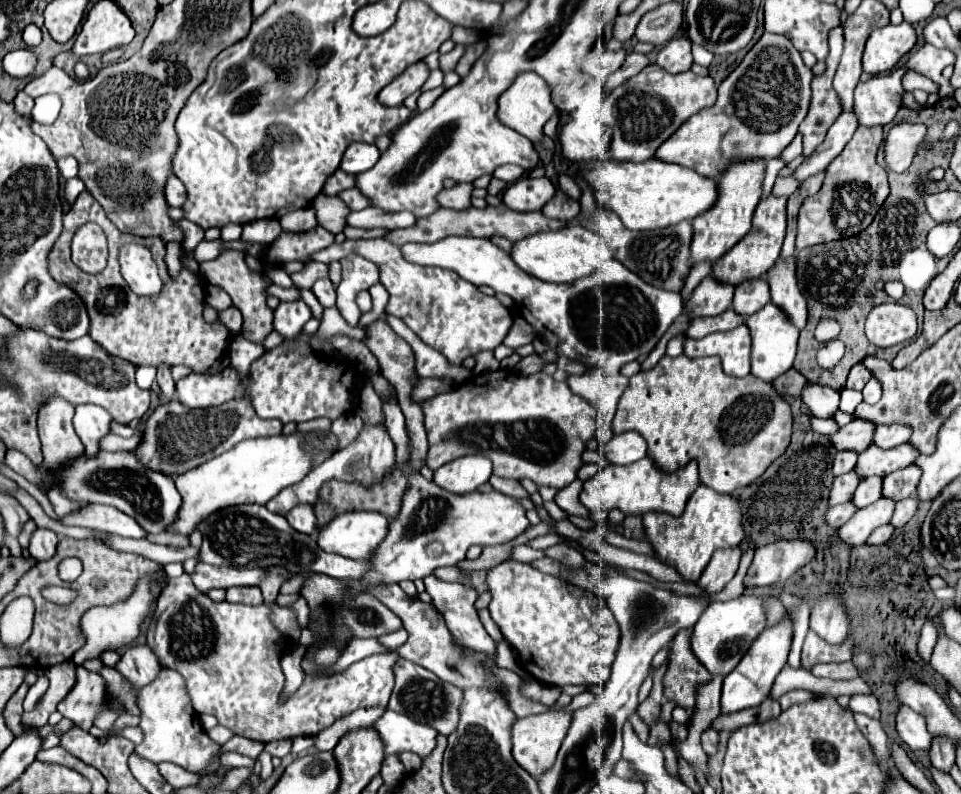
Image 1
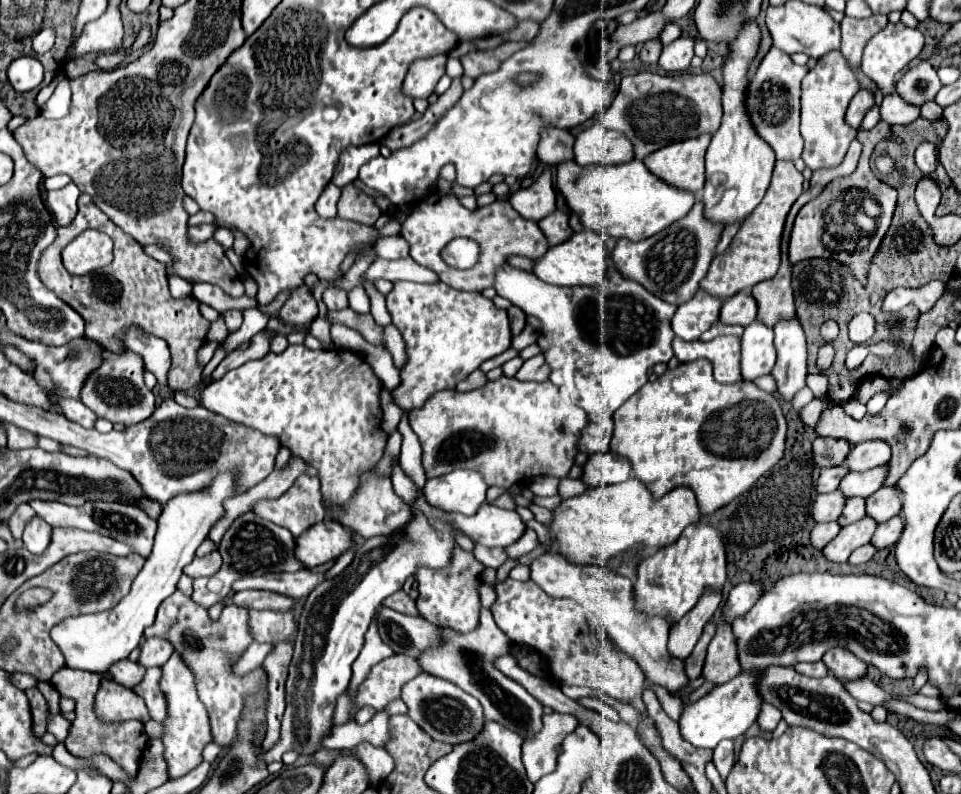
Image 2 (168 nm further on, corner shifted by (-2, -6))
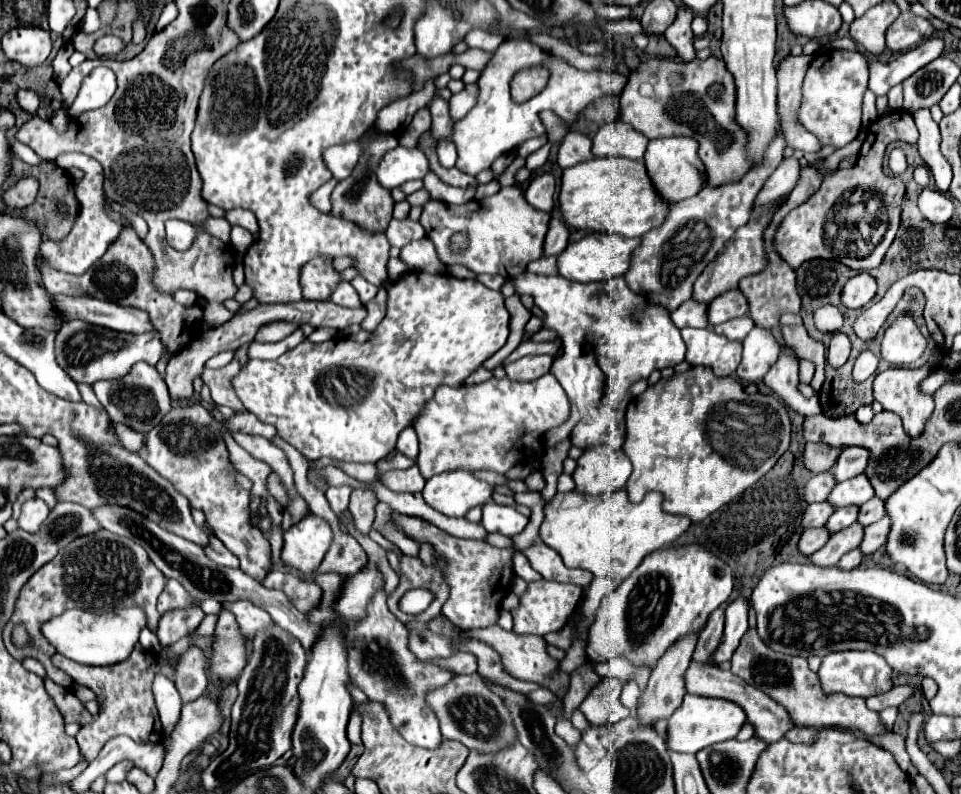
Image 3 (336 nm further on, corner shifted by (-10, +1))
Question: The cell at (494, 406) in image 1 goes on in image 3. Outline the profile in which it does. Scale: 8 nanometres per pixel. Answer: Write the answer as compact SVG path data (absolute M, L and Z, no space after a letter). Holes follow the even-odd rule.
M546 373L544 377L534 379L530 383L516 383L508 377L490 377L480 385L438 387L436 395L432 397L432 401L426 403L420 419L414 423L420 441L420 453L416 457L418 469L424 479L452 469L488 469L504 475L510 467L540 451L540 437L548 429L562 425L568 419L568 415L568 397L552 373Z

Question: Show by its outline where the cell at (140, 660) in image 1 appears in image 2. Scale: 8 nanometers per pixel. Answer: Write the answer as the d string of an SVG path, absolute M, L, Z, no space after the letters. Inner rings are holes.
M146 638L140 646L140 658L138 664L142 664L144 668L160 668L168 662L168 658L172 656L172 644L162 640L162 638Z

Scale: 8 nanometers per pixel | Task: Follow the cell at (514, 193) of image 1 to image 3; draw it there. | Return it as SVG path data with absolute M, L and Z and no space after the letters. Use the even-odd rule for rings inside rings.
M542 173L534 177L526 189L526 201L540 211L550 213L554 207L554 193L556 193L556 179L550 173Z

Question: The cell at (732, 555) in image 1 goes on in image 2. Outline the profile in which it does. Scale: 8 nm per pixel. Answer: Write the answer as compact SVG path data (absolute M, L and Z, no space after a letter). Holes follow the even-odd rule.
M708 588L708 592L704 592L704 596L698 600L696 608L692 608L692 612L684 616L684 620L678 620L678 624L670 630L670 640L667 644L670 656L684 660L692 652L694 644L702 634L704 624L714 616L720 602L722 592L712 592L712 588Z

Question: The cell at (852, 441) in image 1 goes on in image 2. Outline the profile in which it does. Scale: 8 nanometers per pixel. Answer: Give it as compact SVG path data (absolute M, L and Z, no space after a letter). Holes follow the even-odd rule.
M816 438L814 440L814 462L822 468L826 466L838 466L844 464L844 460L848 458L852 444L848 444L846 440L834 440L834 438Z

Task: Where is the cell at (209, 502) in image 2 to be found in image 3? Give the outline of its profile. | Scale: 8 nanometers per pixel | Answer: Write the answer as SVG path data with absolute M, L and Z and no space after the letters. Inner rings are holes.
M140 607L120 609L112 613L94 615L82 609L66 611L58 617L52 617L42 625L42 635L50 645L56 647L56 653L82 663L82 665L114 665L130 657L134 645L138 643L138 633L146 625L146 613Z

